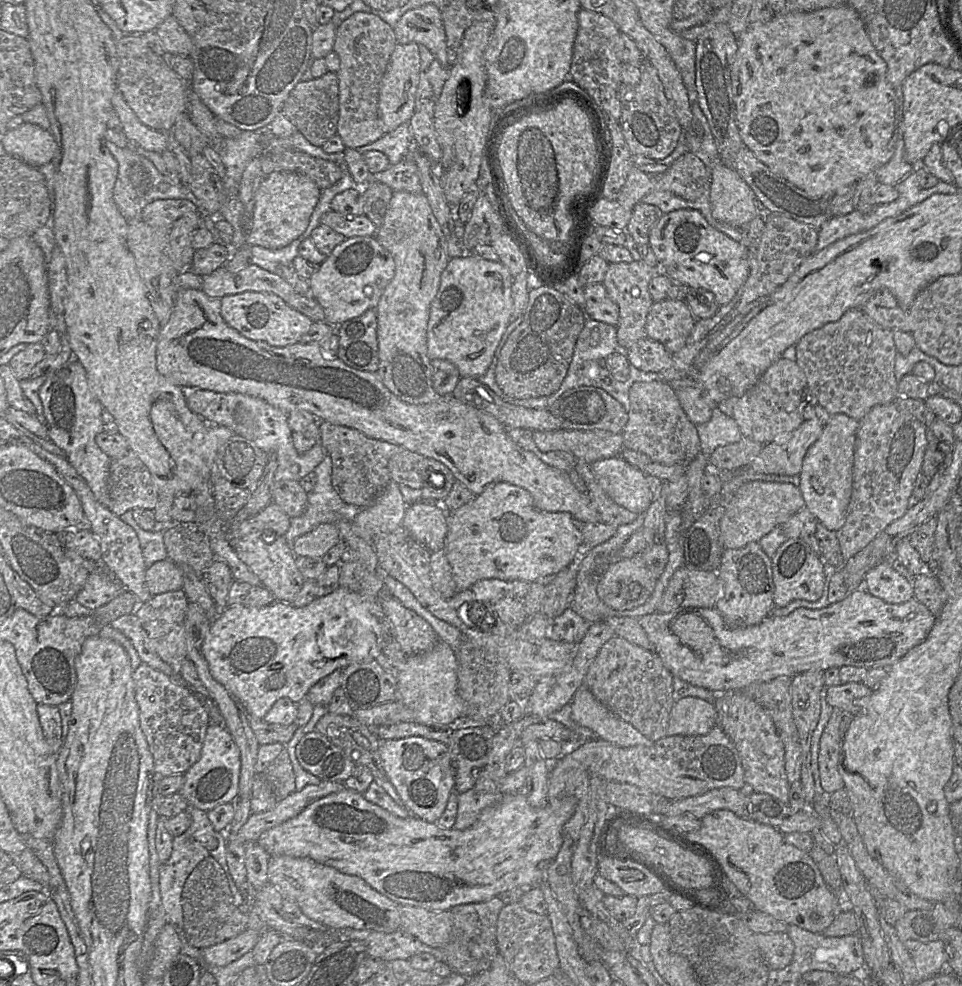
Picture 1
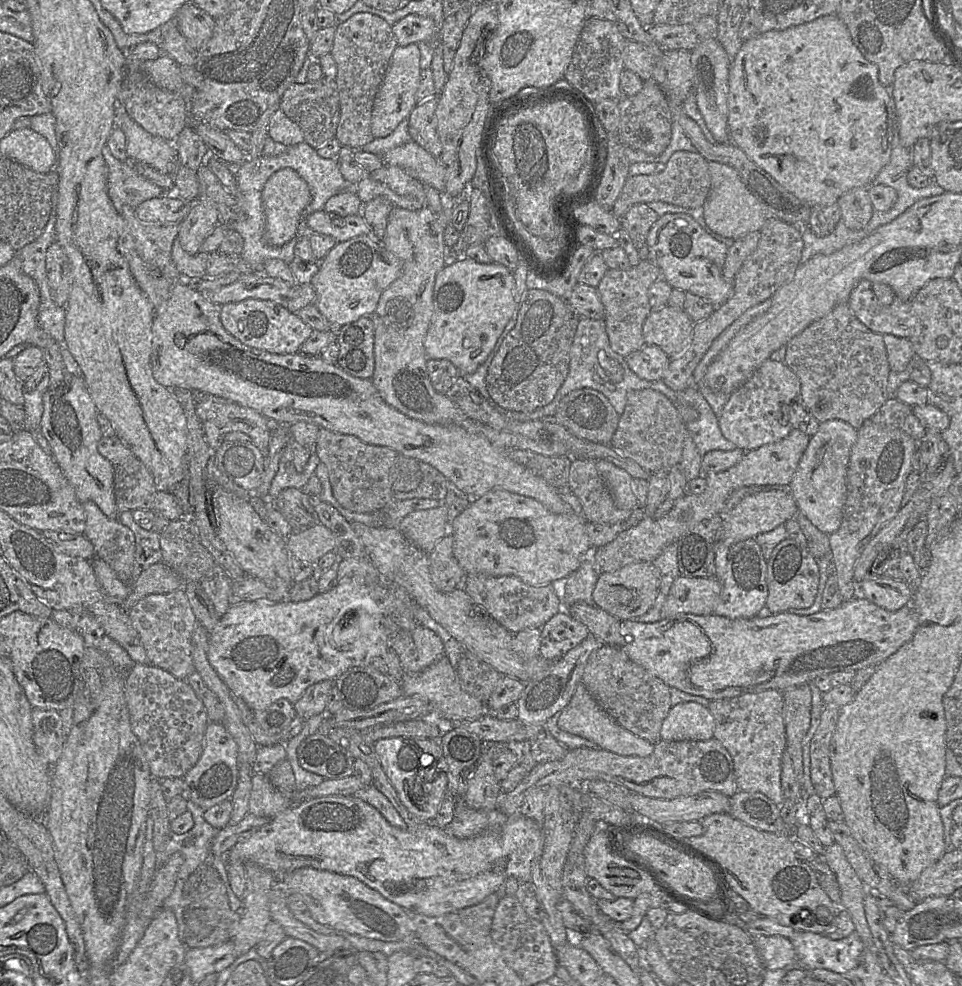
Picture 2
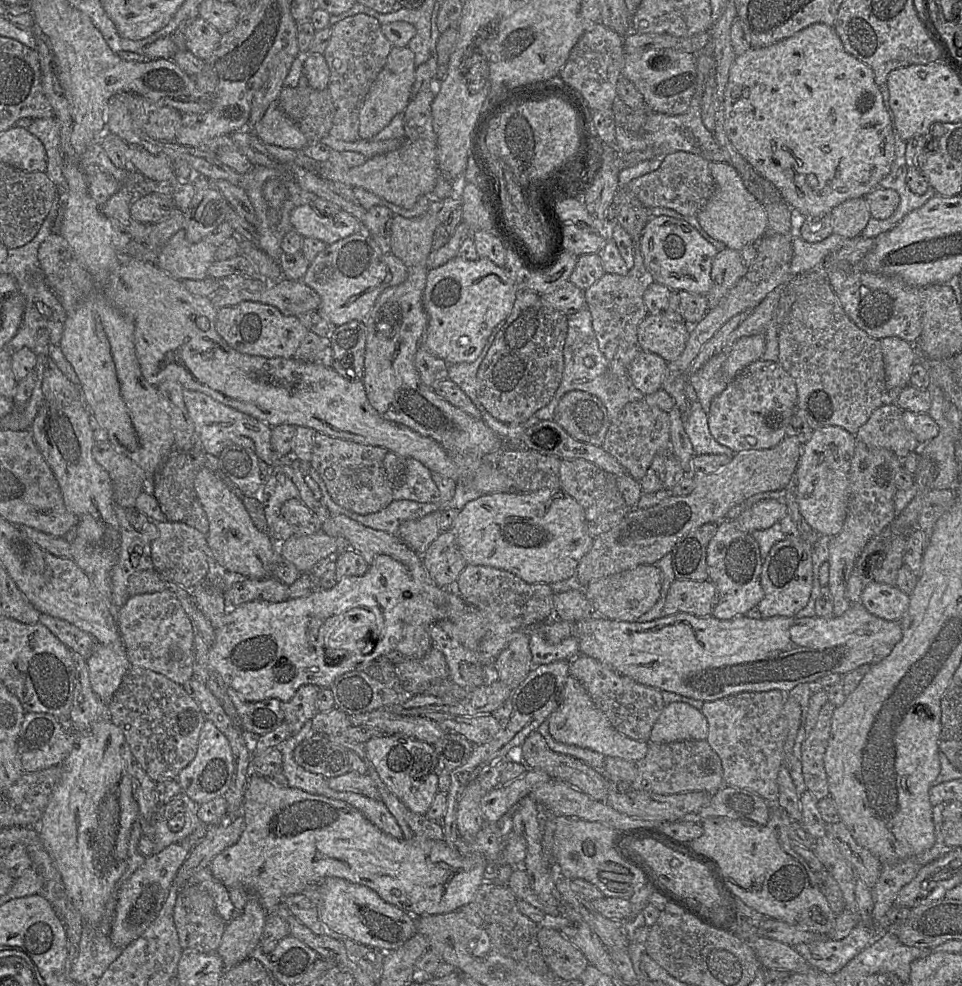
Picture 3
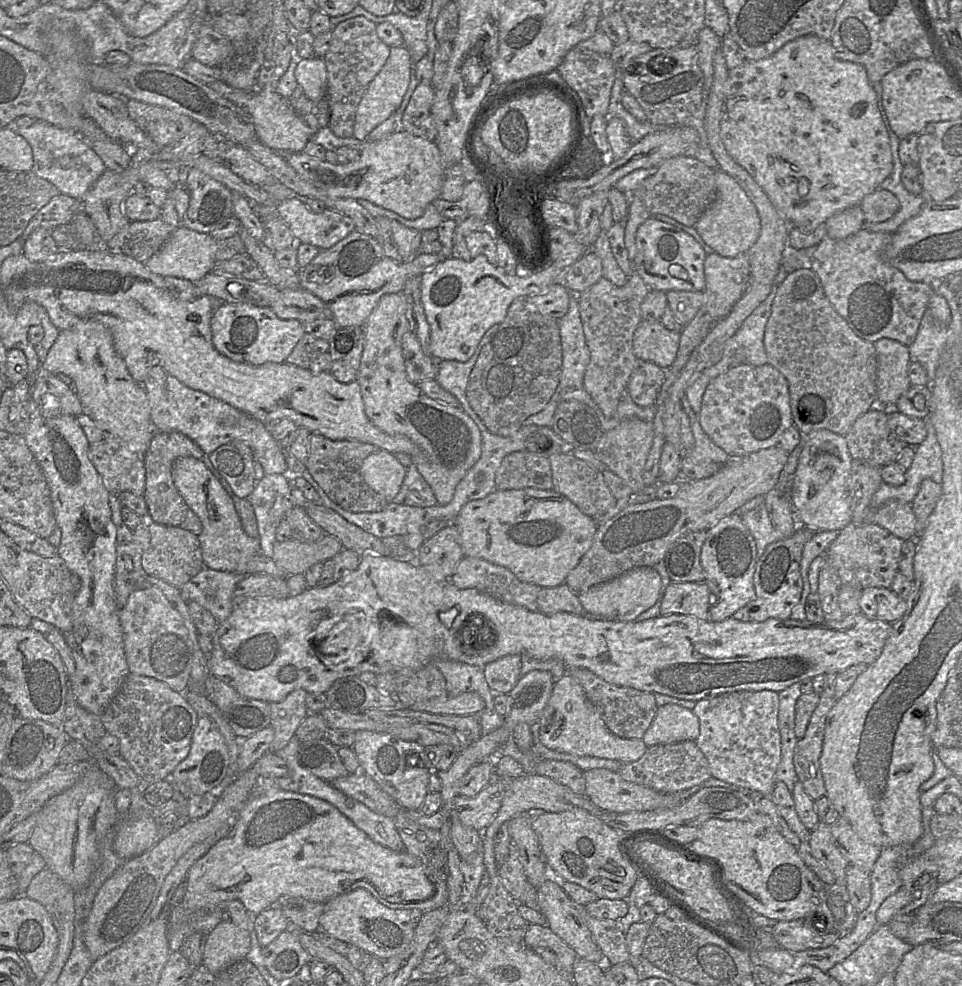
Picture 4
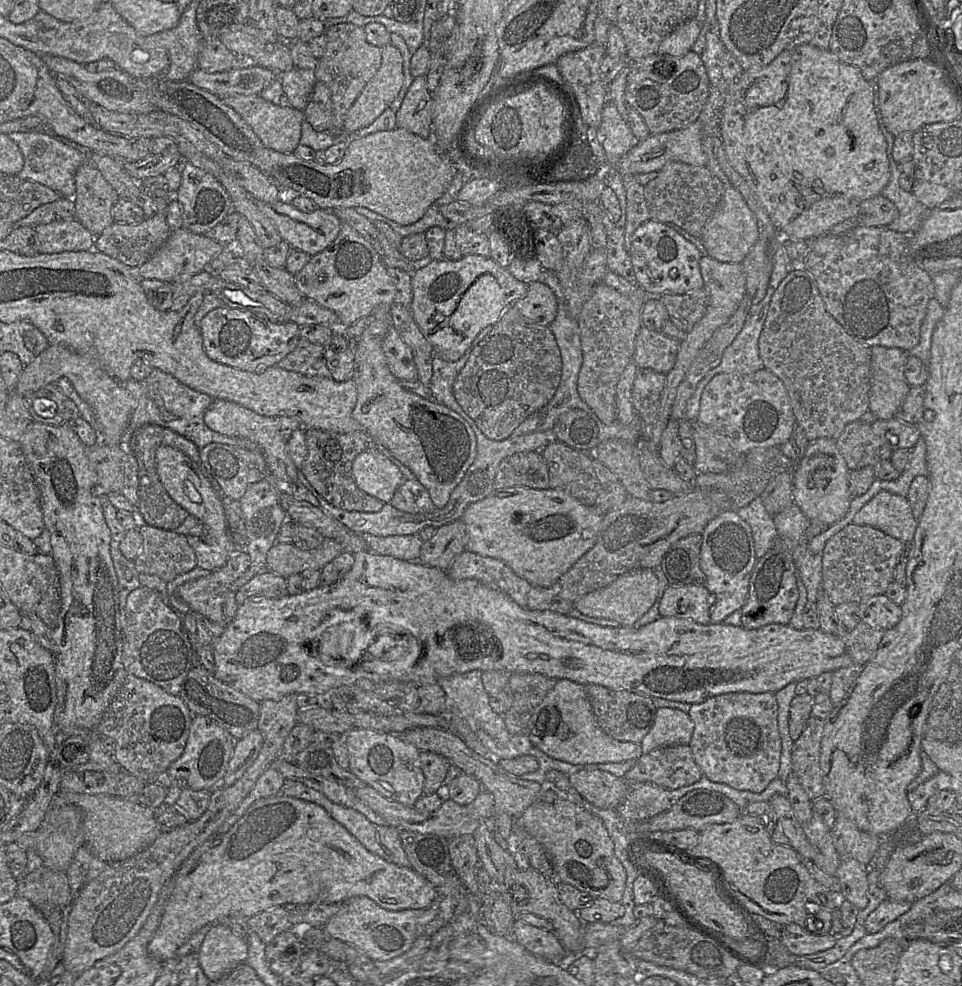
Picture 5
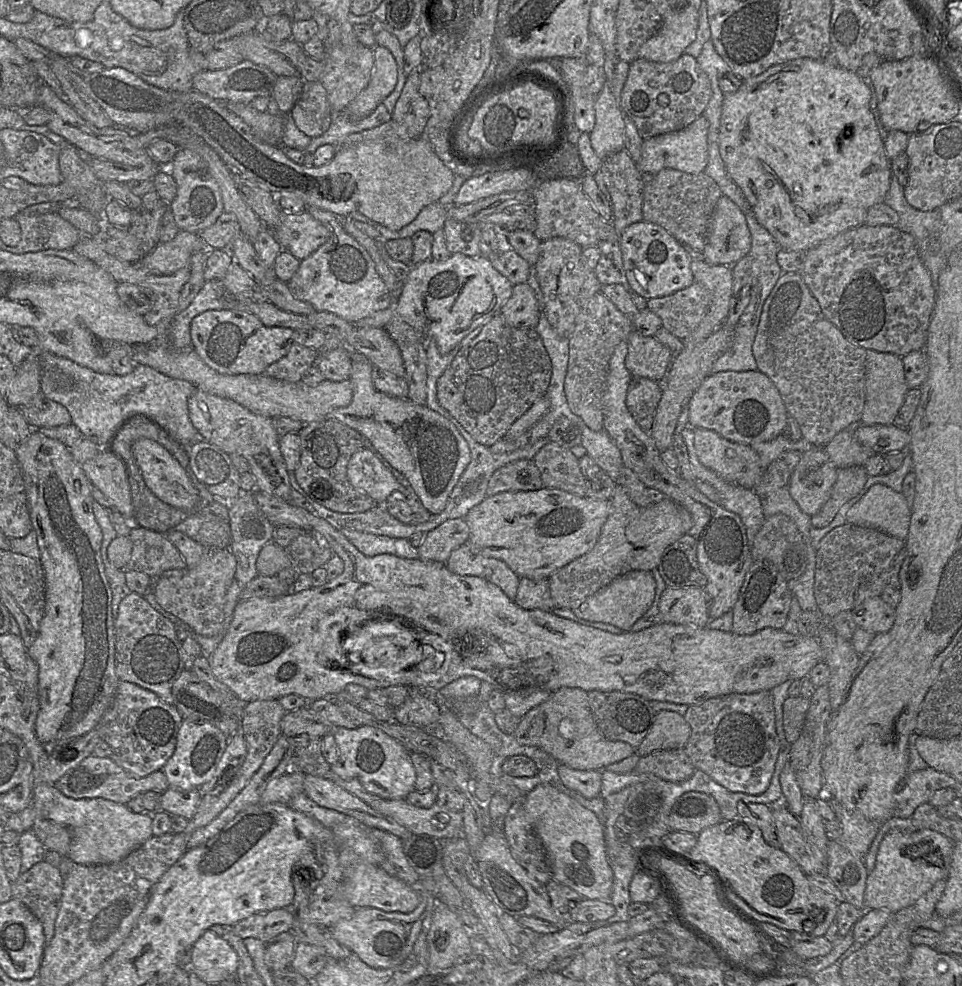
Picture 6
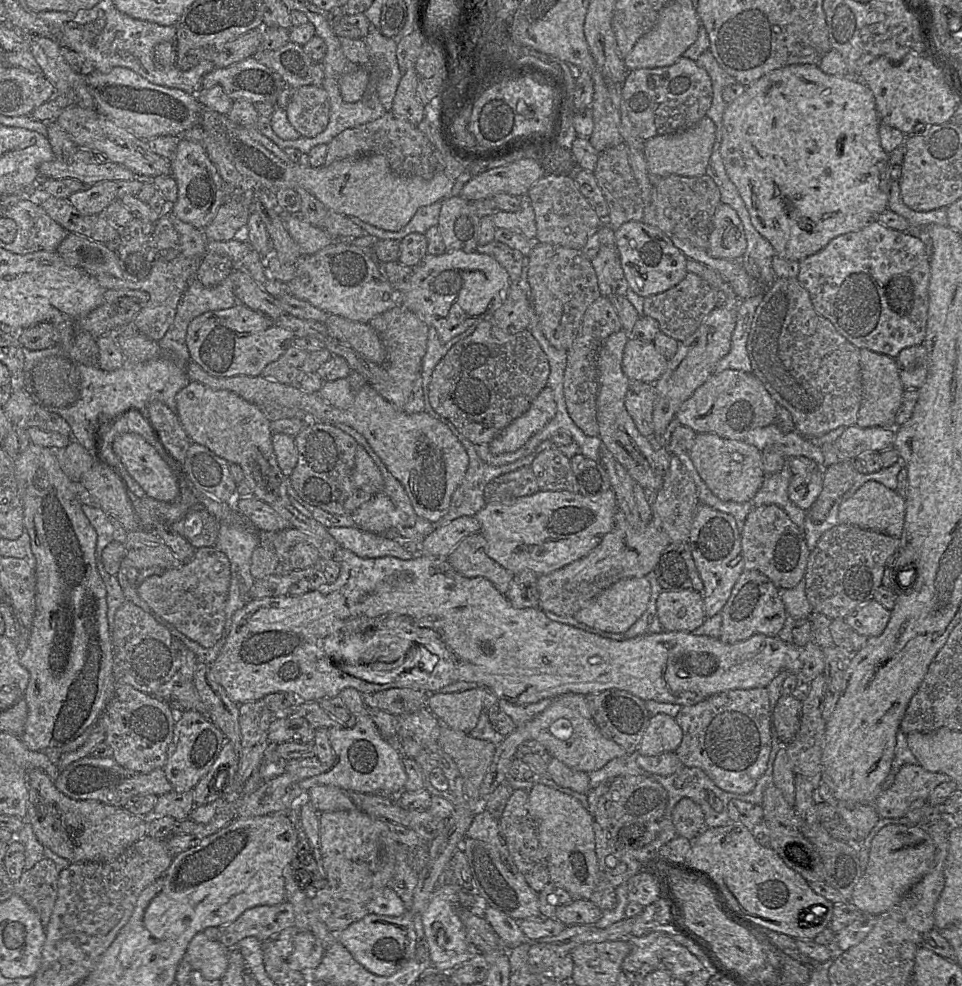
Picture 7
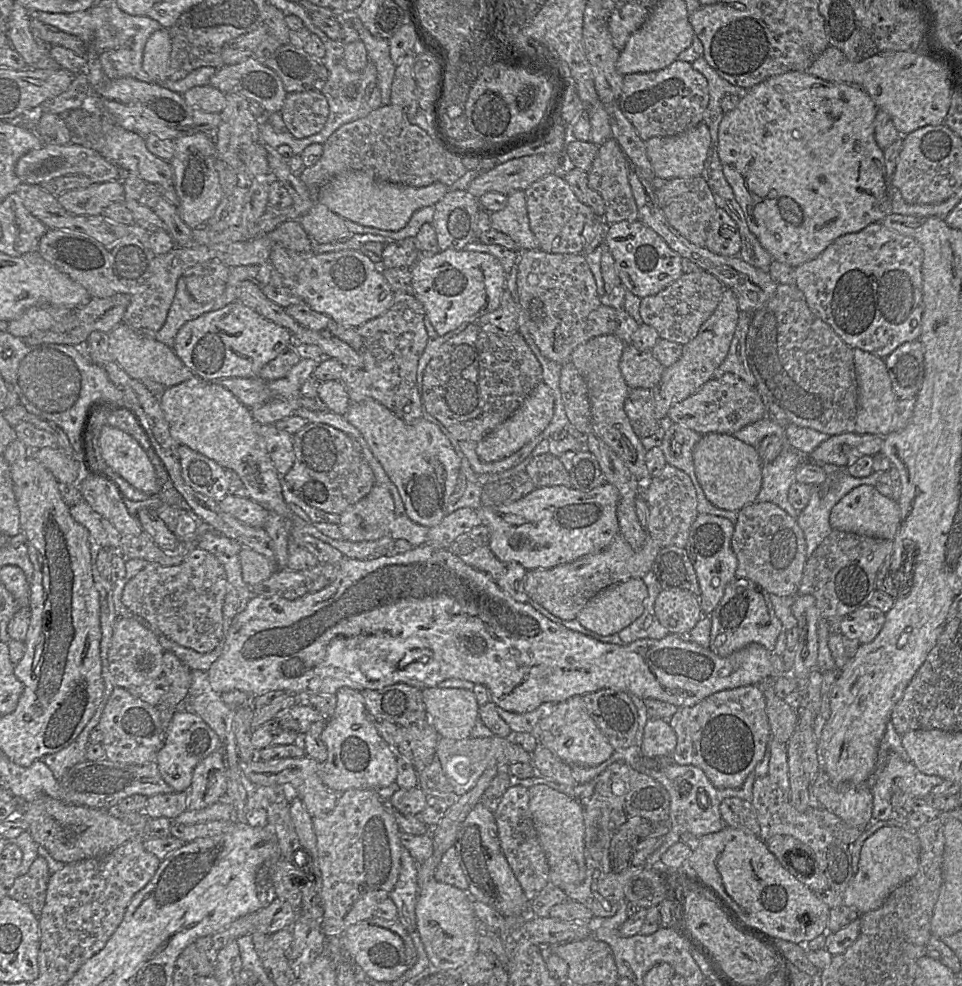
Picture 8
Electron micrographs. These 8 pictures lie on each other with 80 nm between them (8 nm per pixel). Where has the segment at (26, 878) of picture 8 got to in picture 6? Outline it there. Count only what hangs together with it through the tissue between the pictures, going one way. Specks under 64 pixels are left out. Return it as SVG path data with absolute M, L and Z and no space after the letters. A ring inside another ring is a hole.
M47 861L35 864L12 883L12 898L20 900L43 926L46 943L52 939L61 906L63 877Z

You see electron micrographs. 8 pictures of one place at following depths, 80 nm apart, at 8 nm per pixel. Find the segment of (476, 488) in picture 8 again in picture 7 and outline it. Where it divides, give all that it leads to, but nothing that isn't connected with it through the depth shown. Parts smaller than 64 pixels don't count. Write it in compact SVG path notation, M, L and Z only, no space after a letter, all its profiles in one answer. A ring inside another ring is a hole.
M461 433L457 435L469 457L468 468L458 487L452 494L447 512L435 523L435 528L442 526L461 516L475 516L486 504L484 488L494 478L515 471L524 466L530 466L536 455L553 447L550 440L543 441L533 453L515 462L493 466L483 461L476 452L475 444Z

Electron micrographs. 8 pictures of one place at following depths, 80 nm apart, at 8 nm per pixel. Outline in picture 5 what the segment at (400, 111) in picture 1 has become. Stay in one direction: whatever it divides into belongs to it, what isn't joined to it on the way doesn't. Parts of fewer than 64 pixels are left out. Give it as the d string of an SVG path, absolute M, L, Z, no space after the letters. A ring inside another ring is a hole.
M390 43L381 47L381 66L348 110L343 134L372 124L398 96L404 81L401 52Z

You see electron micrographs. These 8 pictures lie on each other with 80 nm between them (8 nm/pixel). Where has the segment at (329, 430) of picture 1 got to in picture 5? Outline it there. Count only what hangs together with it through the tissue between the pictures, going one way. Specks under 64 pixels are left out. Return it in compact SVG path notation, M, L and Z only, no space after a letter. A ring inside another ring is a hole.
M305 428L307 456L301 471L313 488L330 504L346 511L378 512L384 505L381 500L359 489L352 475L355 457L370 448L374 441L364 431L337 433L316 428Z

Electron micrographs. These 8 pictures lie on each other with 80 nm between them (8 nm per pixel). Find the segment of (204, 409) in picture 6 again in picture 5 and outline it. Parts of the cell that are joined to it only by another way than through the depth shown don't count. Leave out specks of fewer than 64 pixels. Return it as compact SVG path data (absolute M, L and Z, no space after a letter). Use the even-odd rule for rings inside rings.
M214 399L204 414L205 424L218 433L227 436L240 436L257 443L262 449L268 468L269 475L281 493L291 493L291 484L298 482L297 475L301 469L297 469L286 448L286 440L282 437L277 417L260 415L235 402Z

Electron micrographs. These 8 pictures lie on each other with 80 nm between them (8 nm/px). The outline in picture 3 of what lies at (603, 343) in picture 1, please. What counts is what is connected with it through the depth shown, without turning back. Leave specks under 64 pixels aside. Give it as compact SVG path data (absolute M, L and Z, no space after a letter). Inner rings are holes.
M584 308L568 316L568 332L563 348L564 370L562 380L551 401L541 410L534 413L534 418L539 421L554 420L555 410L561 398L568 392L580 390L597 397L607 409L608 416L613 422L627 403L645 400L650 406L669 412L675 407L674 399L662 388L651 395L644 395L638 391L628 375L625 383L613 382L607 372L607 362L599 349L593 327L592 316L587 308Z

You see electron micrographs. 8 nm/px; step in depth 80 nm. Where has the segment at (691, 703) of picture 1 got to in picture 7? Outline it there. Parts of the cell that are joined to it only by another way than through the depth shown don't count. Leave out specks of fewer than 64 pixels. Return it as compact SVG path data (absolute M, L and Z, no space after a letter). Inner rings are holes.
M663 713L651 716L638 747L639 754L655 756L675 752L682 741L683 732L675 718Z

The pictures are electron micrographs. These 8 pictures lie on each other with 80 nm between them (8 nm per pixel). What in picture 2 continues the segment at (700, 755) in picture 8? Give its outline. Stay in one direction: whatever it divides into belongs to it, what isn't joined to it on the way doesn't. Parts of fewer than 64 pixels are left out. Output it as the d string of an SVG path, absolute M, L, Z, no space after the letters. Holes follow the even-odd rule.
M777 689L746 692L711 701L707 706L714 719L713 737L730 753L740 791L760 792L774 803L784 802L781 787L782 756L786 749L783 692Z

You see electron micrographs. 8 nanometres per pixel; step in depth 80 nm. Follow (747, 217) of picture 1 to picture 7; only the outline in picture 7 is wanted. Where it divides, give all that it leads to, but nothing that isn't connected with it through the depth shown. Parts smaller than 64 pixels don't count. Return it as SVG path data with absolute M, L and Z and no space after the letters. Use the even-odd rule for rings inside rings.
M721 202L712 220L707 252L715 258L741 260L746 247L744 227L737 212Z

